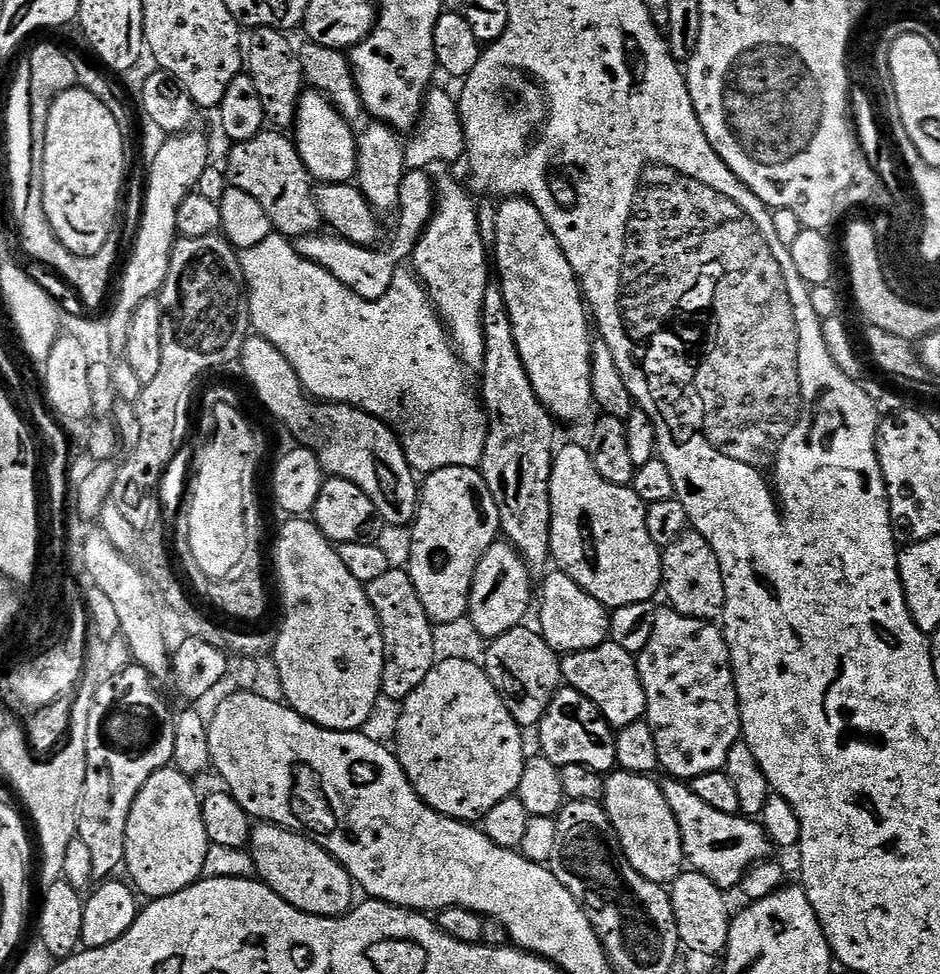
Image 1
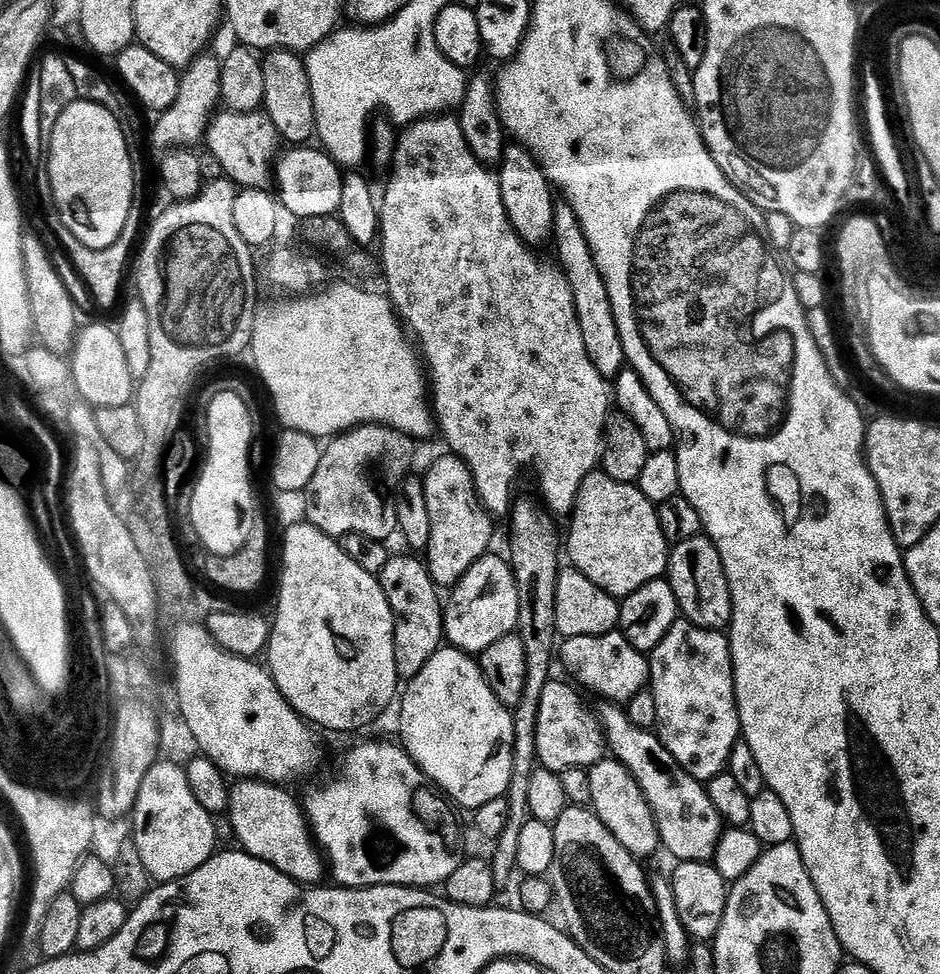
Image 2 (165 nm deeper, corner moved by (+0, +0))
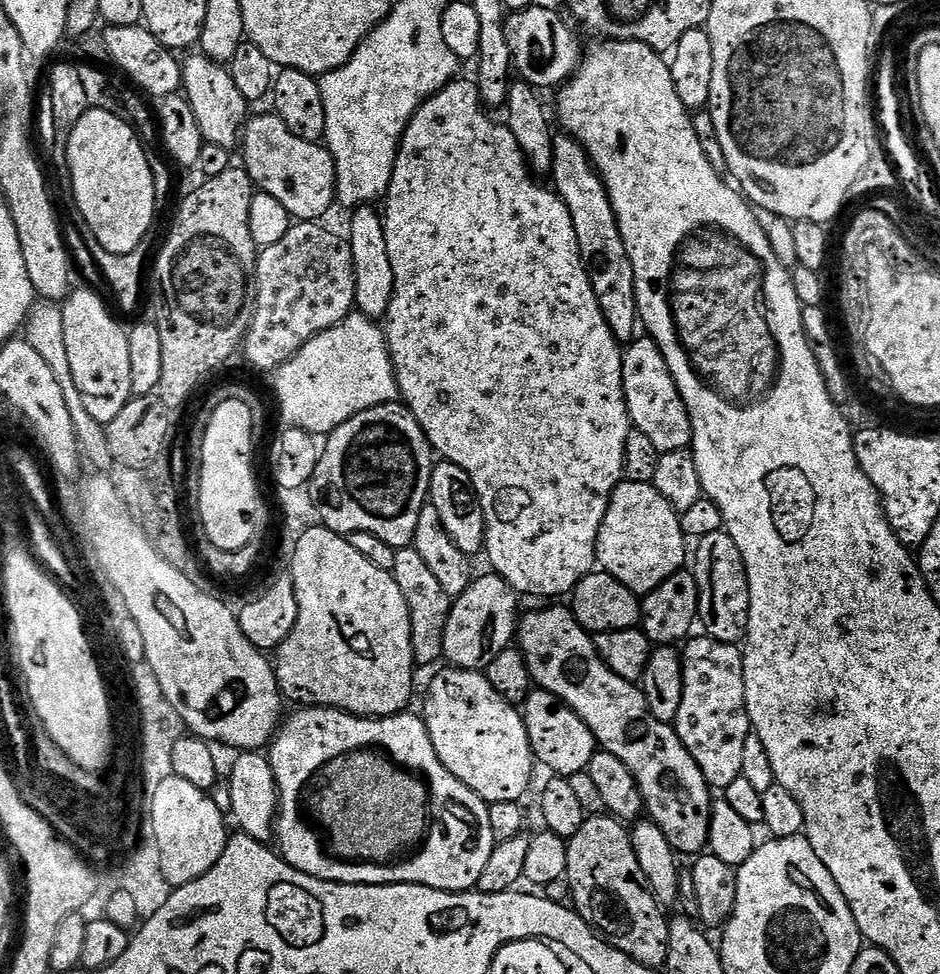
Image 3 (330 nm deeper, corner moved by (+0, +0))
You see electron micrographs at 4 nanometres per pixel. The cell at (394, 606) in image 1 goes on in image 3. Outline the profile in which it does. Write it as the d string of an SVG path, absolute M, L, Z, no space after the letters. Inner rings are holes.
M415 546L401 548L396 553L394 564L390 571L392 577L398 582L402 594L406 598L406 606L410 610L412 623L412 655L417 661L432 664L443 657L443 634L446 630L447 616L452 609L453 597L442 590L438 578L430 571L430 566L422 562L422 554L418 554Z

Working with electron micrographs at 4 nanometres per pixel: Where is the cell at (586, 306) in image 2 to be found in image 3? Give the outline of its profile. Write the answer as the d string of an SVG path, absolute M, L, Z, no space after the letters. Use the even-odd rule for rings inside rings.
M571 134L553 135L552 171L554 191L568 207L574 224L574 234L580 247L580 256L584 259L584 268L592 283L592 289L598 300L598 306L616 335L617 340L628 342L633 339L632 331L638 328L636 310L636 291L632 278L632 263L626 254L626 246L620 237L620 227L608 197L608 191L592 166L592 159L584 145Z

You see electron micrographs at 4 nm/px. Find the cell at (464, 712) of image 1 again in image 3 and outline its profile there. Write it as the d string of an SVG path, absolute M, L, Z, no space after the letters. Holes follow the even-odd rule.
M453 667L432 680L428 688L428 701L424 704L422 719L428 728L430 742L446 770L461 780L474 794L478 794L488 804L498 802L519 801L520 795L528 788L532 780L532 764L534 757L528 731L524 725L521 709L511 704L494 686L490 686L487 675L483 671L465 671Z

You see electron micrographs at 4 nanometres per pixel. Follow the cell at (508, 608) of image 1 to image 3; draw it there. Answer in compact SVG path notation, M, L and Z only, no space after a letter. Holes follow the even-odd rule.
M477 575L462 595L455 597L443 634L443 659L465 671L485 669L504 648L511 645L518 628L517 593L502 577Z

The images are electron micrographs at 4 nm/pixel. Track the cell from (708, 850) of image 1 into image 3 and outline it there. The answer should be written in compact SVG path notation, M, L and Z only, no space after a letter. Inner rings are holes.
M552 602L549 608L536 608L519 617L518 647L524 654L524 661L532 675L533 685L537 689L549 692L563 700L564 705L594 734L597 745L603 751L614 754L618 762L622 762L636 779L640 791L640 799L647 815L666 834L666 842L670 842L673 852L683 854L689 858L703 853L708 848L708 823L712 817L713 793L704 781L700 767L690 758L686 746L678 738L675 727L671 723L657 720L648 711L648 703L643 691L633 681L623 680L608 665L596 651L596 643L585 628L576 620L571 607L560 602Z

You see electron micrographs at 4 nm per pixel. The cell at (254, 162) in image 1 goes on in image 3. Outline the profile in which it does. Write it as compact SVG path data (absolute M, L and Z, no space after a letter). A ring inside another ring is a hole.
M195 54L182 64L182 92L187 96L198 118L205 141L232 150L242 136L242 125L249 119L250 101L236 88L229 69L223 63L210 59L203 54Z

